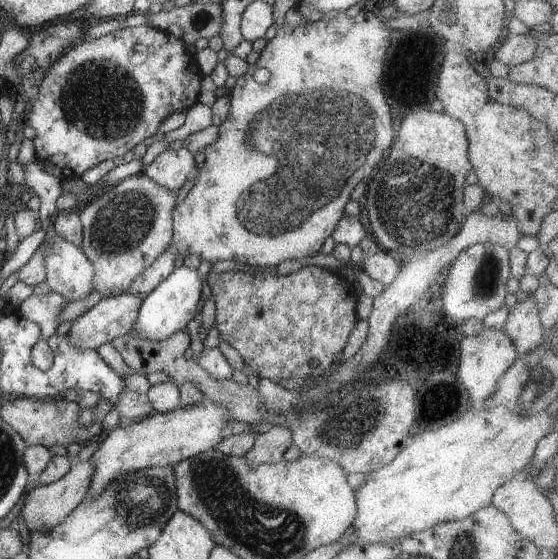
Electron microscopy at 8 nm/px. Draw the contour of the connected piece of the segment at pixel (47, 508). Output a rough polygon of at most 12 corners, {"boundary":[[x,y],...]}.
{"boundary":[[75,460],[37,484],[21,509],[29,532],[48,533],[83,502],[95,467]]}

